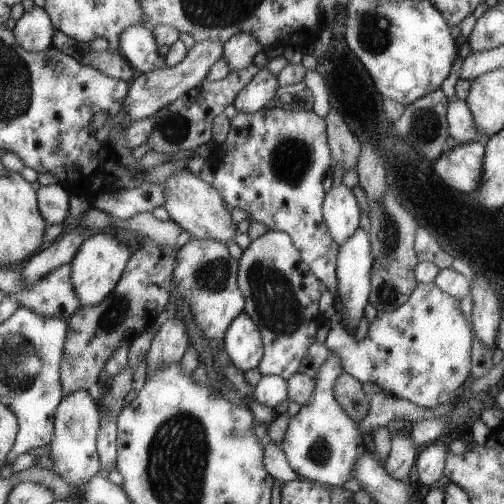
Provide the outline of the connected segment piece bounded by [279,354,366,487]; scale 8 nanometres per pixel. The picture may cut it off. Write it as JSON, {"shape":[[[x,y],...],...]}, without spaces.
{"shape":[[[331,354],[315,379],[312,401],[290,419],[288,431],[279,445],[290,467],[301,479],[330,487],[340,487],[353,478],[359,457],[366,451],[357,422],[340,407],[334,396],[335,382],[343,372],[342,359]]]}

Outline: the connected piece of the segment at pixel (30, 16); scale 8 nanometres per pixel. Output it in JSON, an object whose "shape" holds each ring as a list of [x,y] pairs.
{"shape":[[[34,6],[19,20],[15,32],[20,45],[38,53],[55,45],[57,29],[47,8]]]}

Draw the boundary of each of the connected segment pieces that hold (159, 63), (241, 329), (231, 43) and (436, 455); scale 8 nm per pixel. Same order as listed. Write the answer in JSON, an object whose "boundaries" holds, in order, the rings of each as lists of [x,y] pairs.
{"boundaries":[[[[139,23],[125,31],[120,52],[136,73],[150,73],[165,67],[165,59],[158,54],[158,47],[152,28]]],[[[245,309],[227,330],[226,350],[231,362],[246,373],[263,361],[263,338],[258,324]]],[[[237,33],[225,43],[224,57],[232,69],[246,69],[264,47],[251,33]]],[[[442,442],[427,445],[416,460],[420,483],[430,488],[444,476],[445,459],[448,446]]]]}

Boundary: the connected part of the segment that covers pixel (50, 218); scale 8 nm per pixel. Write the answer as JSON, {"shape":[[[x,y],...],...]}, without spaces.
{"shape":[[[61,182],[39,190],[40,207],[48,225],[65,224],[71,215],[72,192]]]}

